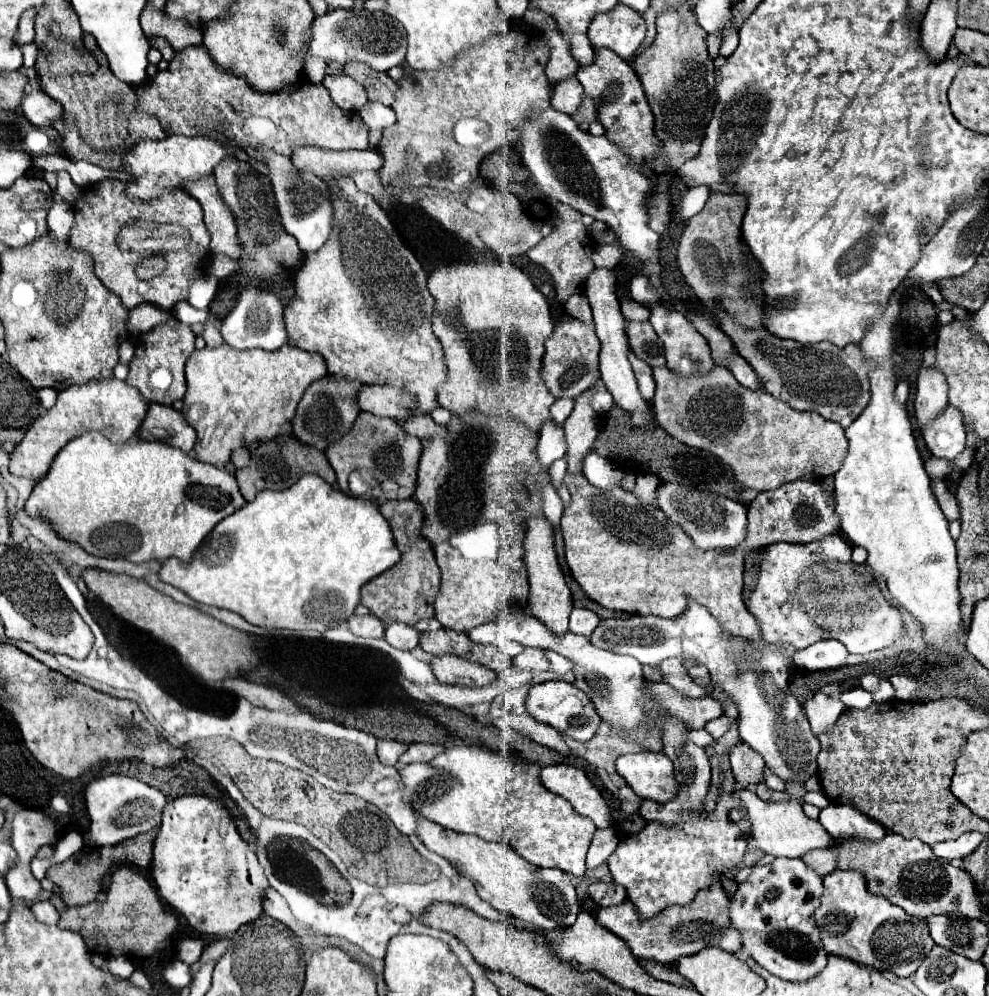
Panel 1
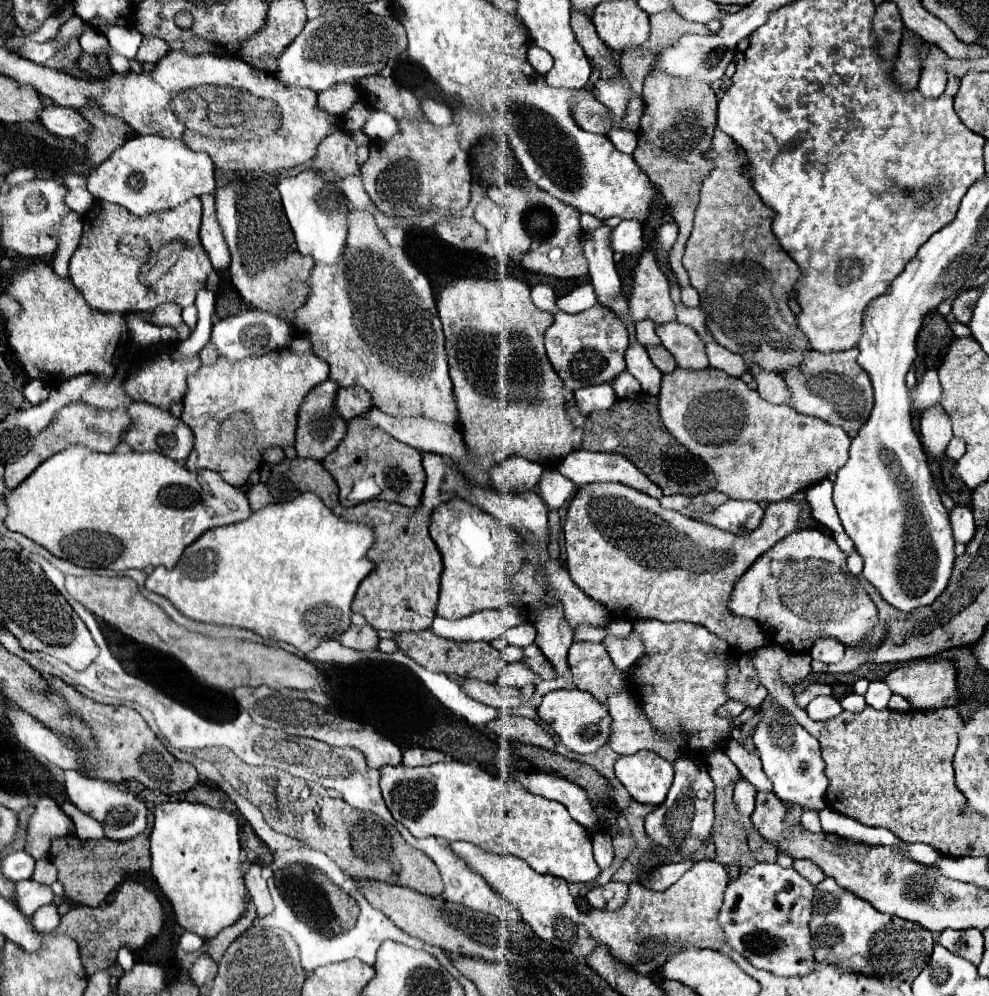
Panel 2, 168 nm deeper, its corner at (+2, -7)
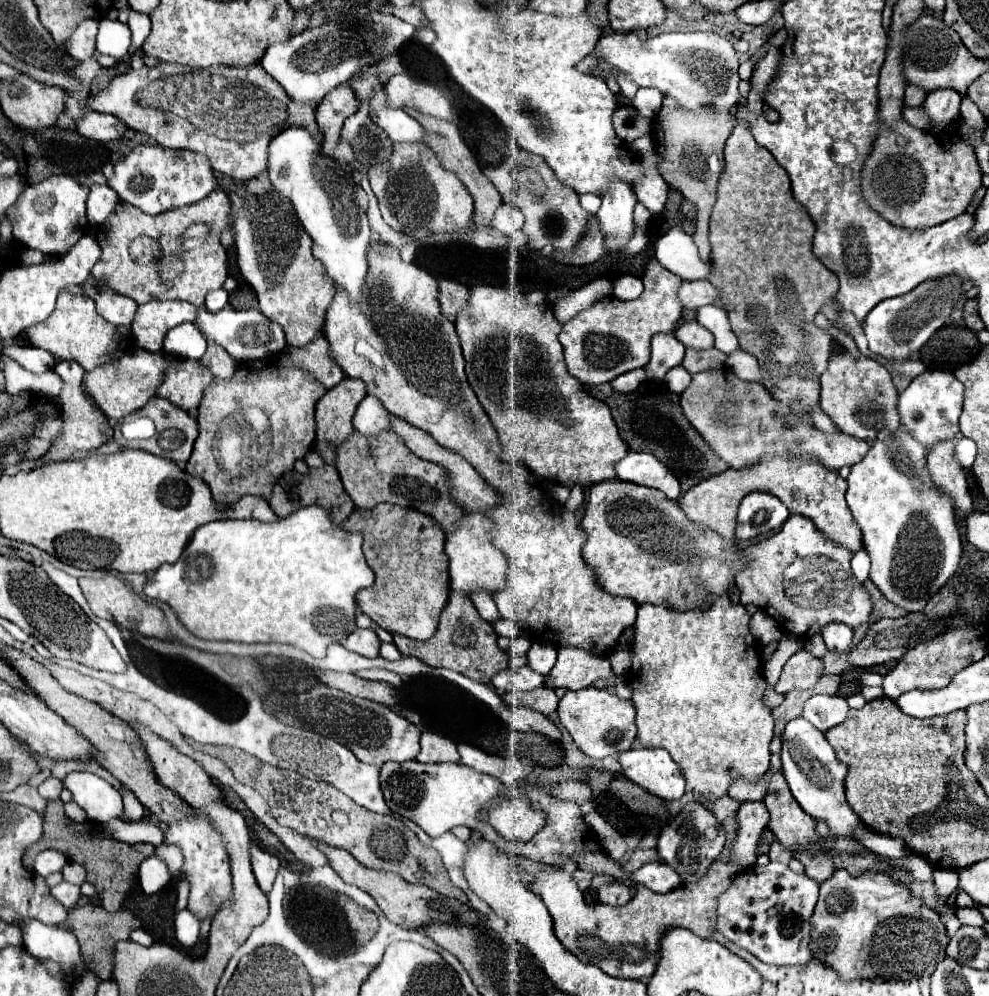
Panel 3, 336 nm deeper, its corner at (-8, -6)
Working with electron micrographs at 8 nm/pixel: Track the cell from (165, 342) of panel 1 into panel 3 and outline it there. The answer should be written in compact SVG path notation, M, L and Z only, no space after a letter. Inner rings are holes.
M168 354L168 368L156 396L170 400L182 410L192 410L202 400L204 386L212 380L212 374L198 360L188 360Z

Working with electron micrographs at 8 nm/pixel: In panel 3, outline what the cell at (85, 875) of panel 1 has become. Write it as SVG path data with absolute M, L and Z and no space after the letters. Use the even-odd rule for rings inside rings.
M62 800L48 802L46 812L44 812L44 834L42 836L44 838L40 838L38 848L42 848L42 850L44 848L54 848L54 850L62 852L70 862L76 862L76 864L80 864L80 866L86 868L86 872L88 872L86 882L90 882L98 890L100 904L108 912L120 910L126 892L130 890L130 886L136 880L140 862L144 858L152 856L154 850L156 850L152 844L146 844L146 842L140 842L140 844L130 846L130 844L124 844L124 842L106 838L96 822L86 820L86 822L78 824L78 822L68 820L66 814L64 814Z

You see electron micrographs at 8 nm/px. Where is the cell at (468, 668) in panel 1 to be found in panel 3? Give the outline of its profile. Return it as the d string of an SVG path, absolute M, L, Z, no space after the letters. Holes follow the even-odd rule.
M540 686L530 692L504 692L504 694L500 694L500 698L510 706L526 706L526 708L538 710L546 716L556 712L556 706L558 706L558 698L556 698L554 690L548 686Z

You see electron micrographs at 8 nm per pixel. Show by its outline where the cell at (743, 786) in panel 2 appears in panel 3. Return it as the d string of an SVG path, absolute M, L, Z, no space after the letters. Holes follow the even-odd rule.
M744 802L738 810L738 836L734 838L734 864L752 866L756 862L756 844L768 822L764 802Z

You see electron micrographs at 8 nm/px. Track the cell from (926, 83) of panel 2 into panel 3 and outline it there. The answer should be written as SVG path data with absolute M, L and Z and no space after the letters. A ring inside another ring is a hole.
M938 88L934 92L928 92L924 108L932 120L952 122L960 116L960 98L962 96L950 88Z

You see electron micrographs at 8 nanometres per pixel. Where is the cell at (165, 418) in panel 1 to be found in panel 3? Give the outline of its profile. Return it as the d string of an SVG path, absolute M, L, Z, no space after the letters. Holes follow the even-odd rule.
M158 396L150 398L148 404L144 408L140 408L138 412L134 414L140 414L140 416L148 416L154 420L156 424L156 436L150 438L150 440L124 440L118 426L114 428L114 438L118 444L122 444L124 448L138 448L138 450L146 450L150 454L156 454L156 456L162 456L162 458L168 458L180 466L184 466L192 454L192 446L194 446L194 440L198 438L198 424L194 418L190 418L182 408L174 408L174 404L170 404L168 400L162 400ZM168 436L168 444L162 442L160 438Z

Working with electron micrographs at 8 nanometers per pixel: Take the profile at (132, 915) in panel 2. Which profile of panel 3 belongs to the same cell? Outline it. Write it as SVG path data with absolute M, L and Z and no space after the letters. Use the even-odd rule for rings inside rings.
M86 904L86 906L78 906L78 908L68 910L68 918L62 926L76 934L86 968L92 970L100 980L110 980L112 972L114 972L116 944L120 940L130 940L130 932L140 928L140 920L130 910L118 910L118 912L110 914L102 906Z

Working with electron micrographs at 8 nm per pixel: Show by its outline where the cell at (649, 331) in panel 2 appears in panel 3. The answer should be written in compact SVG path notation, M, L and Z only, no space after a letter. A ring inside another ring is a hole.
M672 332L668 334L654 334L652 336L652 358L646 364L646 374L650 380L662 380L664 374L682 362L686 348L676 340Z

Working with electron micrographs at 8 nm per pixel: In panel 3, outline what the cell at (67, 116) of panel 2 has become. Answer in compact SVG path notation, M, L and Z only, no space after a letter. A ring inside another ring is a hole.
M84 112L76 122L76 132L82 134L84 138L106 142L106 140L116 140L124 134L126 126L110 116L110 114L98 114L98 112Z

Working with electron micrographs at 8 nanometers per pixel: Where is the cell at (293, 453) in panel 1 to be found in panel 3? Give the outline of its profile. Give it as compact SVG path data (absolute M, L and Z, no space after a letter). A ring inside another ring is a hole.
M324 464L320 468L310 468L306 474L300 474L296 470L290 470L290 472L282 474L278 478L278 482L274 484L274 490L272 490L272 496L268 498L268 504L276 512L278 518L288 516L288 514L296 512L302 506L320 504L330 512L332 520L338 522L338 524L344 522L354 510L354 502L350 500L350 496L346 496L344 486L342 486L340 476L338 476L338 470L334 466L330 466L330 464Z

